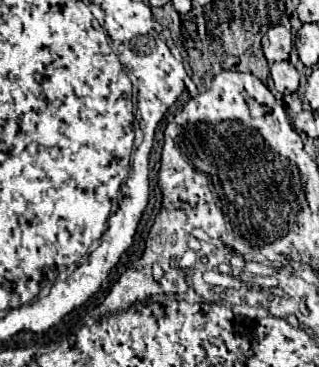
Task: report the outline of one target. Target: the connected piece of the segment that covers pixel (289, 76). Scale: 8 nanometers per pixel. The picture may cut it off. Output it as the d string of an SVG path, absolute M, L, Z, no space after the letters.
M274 62L270 66L274 88L280 94L292 94L298 90L298 70L290 62Z

